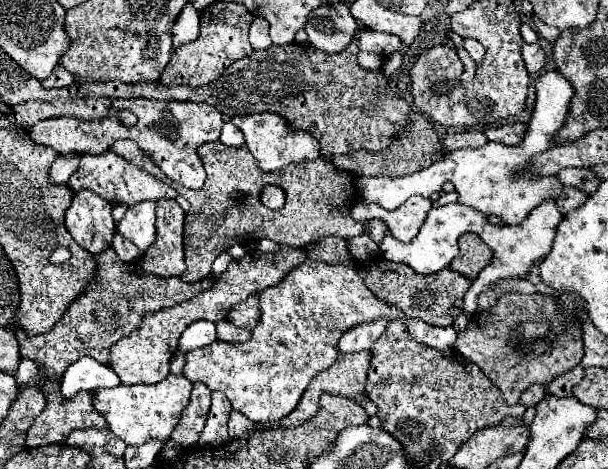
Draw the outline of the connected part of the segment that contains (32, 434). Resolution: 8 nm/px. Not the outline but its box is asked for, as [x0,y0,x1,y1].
[27,380,109,448]

